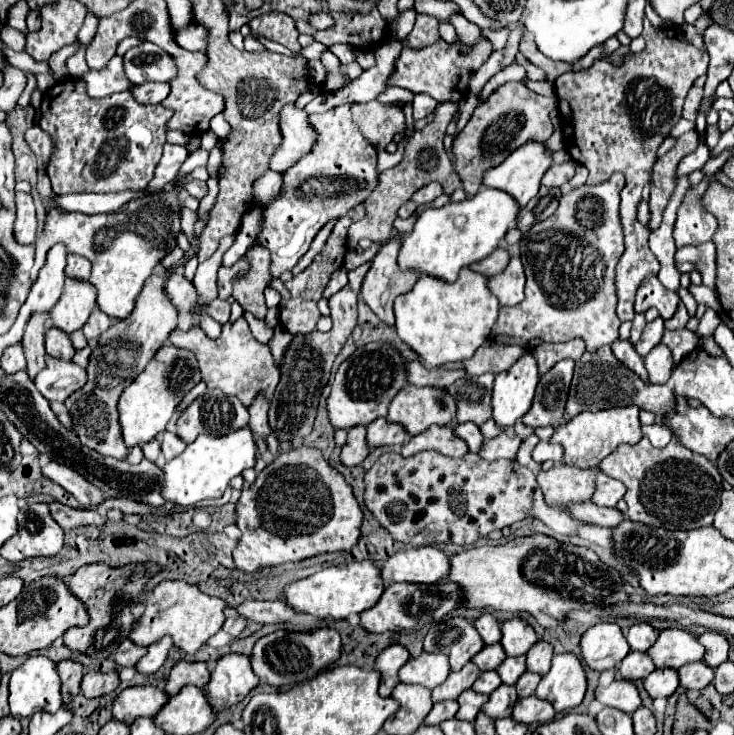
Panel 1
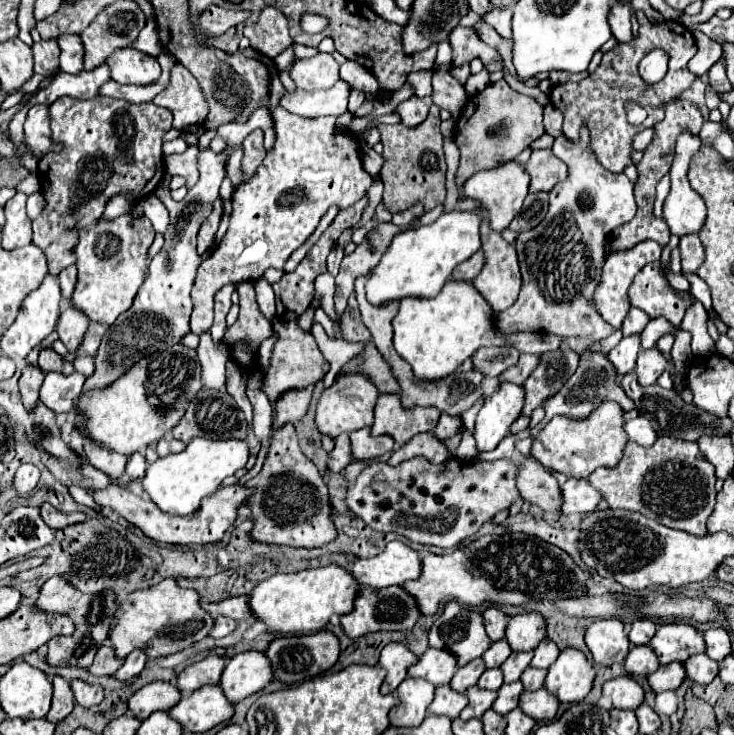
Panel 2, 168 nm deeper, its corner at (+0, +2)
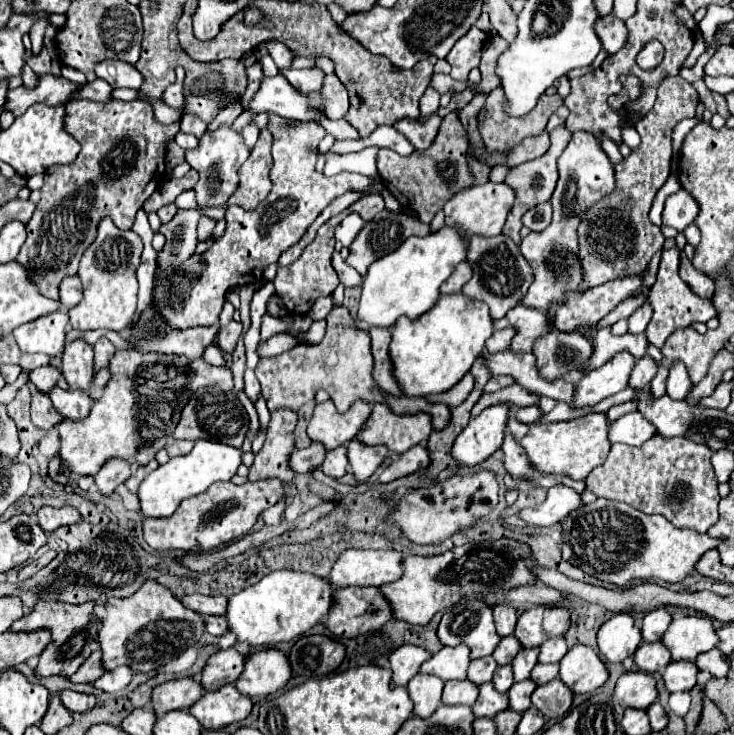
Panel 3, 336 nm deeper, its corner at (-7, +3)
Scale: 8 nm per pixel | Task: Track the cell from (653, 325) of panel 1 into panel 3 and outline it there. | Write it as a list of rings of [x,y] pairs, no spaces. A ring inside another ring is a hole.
[[[627,350],[617,352],[611,360],[607,360],[601,368],[595,368],[585,374],[585,378],[577,384],[575,408],[593,406],[607,396],[613,396],[627,388],[629,374],[635,366],[635,356]]]

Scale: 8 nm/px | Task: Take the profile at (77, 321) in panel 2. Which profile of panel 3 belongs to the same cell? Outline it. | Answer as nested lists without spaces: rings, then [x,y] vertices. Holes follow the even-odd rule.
[[[81,338],[65,344],[61,370],[65,372],[65,378],[71,388],[89,390],[91,378],[95,374],[93,372],[93,346]]]

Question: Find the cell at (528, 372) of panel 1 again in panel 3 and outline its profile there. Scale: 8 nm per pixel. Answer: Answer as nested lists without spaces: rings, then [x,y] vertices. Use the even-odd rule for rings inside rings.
[[[495,404],[473,418],[457,436],[453,458],[459,466],[481,464],[503,444],[503,434],[509,420],[509,404]]]

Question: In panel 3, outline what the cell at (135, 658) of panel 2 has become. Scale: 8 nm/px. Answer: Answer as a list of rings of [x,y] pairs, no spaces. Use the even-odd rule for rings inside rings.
[[[119,666],[117,670],[105,672],[99,680],[93,682],[95,688],[105,690],[105,692],[121,692],[135,676],[135,670],[131,666]]]

